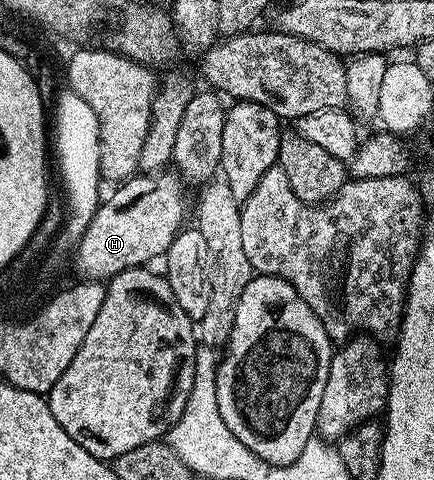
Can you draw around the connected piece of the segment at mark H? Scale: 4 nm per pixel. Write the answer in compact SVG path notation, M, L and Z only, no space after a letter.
M166 170L161 174L138 174L133 178L121 181L110 197L108 195L99 203L95 216L84 231L76 251L78 268L85 279L90 282L106 282L110 277L120 274L129 268L140 268L149 265L149 260L165 257L179 232L183 231L182 219L186 216L186 196L184 185L173 171Z

